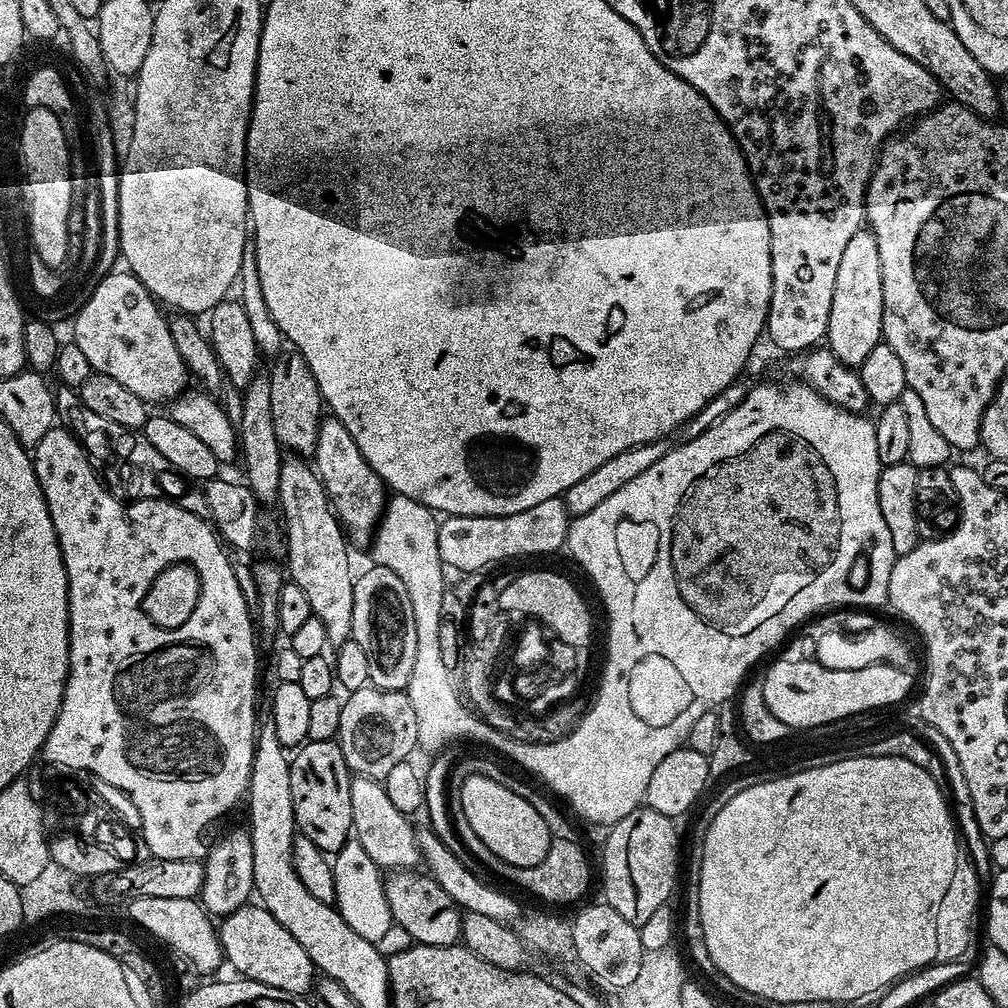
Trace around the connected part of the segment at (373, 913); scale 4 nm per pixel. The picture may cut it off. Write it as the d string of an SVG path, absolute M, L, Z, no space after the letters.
M349 838L339 852L335 853L331 865L336 887L336 911L342 914L346 926L350 926L354 934L362 934L362 938L366 938L371 944L379 945L380 940L390 935L394 928L390 902L386 902L385 877L381 868L354 838Z

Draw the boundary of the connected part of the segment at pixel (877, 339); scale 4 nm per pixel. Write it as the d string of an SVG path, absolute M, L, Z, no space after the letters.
M861 230L850 238L846 245L846 251L842 254L838 275L834 277L834 299L830 302L830 322L826 346L843 364L849 368L859 369L862 362L866 362L866 354L874 350L882 342L884 327L882 326L882 314L884 303L882 302L882 264L878 262L878 242L871 230Z

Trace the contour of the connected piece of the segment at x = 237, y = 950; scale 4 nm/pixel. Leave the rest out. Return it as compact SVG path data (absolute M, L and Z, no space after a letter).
M245 906L234 910L219 921L220 944L224 947L224 957L227 963L229 965L232 963L240 971L237 973L245 980L262 982L266 986L274 986L278 990L293 992L296 996L311 993L314 988L314 969L312 959L306 954L306 950L302 946L298 946L294 934L290 934L290 930L286 930L282 926L282 922L278 922L278 918L274 918L274 914L270 914L263 906L252 907Z

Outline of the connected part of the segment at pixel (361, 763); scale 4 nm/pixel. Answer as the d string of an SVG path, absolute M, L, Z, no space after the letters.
M369 686L360 688L357 692L347 693L342 706L342 726L340 727L338 743L346 758L349 772L383 781L384 776L390 774L391 768L398 766L398 762L409 759L413 755L412 751L417 751L417 738L418 718L414 718L414 706L410 706L407 691L391 692Z

